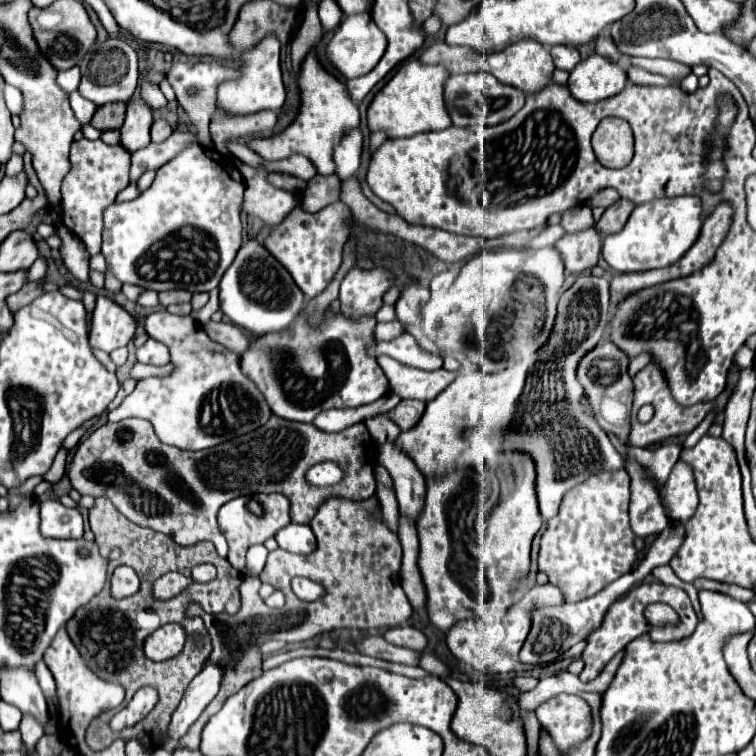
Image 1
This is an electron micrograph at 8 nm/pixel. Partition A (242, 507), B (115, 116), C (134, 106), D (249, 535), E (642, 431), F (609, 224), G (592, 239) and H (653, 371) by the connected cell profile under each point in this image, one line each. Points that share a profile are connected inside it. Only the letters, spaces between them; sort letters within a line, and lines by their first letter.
A D
B
C
E H
F
G

